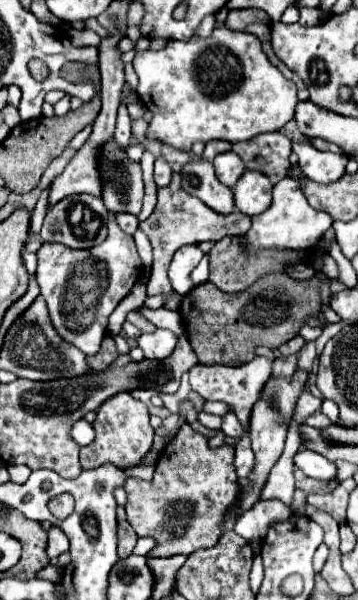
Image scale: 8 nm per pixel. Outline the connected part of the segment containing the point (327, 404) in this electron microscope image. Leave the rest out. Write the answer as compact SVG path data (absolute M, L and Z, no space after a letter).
M324 399L322 401L322 413L334 423L334 425L340 425L340 417L338 417L338 407L336 403L332 403L330 399Z

